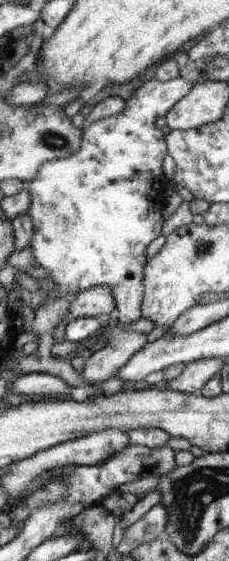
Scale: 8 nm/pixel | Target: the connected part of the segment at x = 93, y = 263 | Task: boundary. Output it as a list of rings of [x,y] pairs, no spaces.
[[[181,76],[168,81],[156,79],[137,86],[135,94],[126,99],[125,110],[108,119],[99,119],[86,125],[83,131],[81,149],[67,159],[48,161],[40,167],[39,173],[27,183],[31,205],[27,215],[34,227],[30,245],[33,257],[39,266],[47,269],[49,277],[58,285],[58,289],[49,293],[39,306],[63,298],[67,292],[84,290],[93,286],[109,286],[120,311],[119,325],[127,325],[143,318],[144,268],[147,266],[145,252],[147,246],[161,235],[161,211],[165,207],[165,197],[159,197],[167,189],[163,179],[163,157],[167,155],[163,133],[153,127],[155,117],[165,116],[195,87]]]

